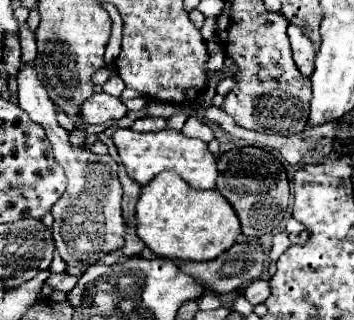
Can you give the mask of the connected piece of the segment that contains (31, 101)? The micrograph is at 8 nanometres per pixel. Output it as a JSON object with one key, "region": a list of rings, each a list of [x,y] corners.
{"region":[[[27,62],[19,74],[19,108],[23,108],[33,122],[41,124],[47,132],[47,138],[53,144],[55,160],[65,170],[65,176],[69,180],[65,194],[53,204],[51,214],[55,218],[51,232],[57,246],[59,256],[65,260],[65,264],[71,266],[91,266],[99,262],[109,252],[121,250],[125,244],[125,222],[121,216],[121,184],[117,178],[117,164],[109,154],[93,154],[89,148],[75,148],[67,140],[67,130],[59,126],[55,104],[47,96],[47,90],[37,78],[37,72],[33,68],[33,62]]]}

